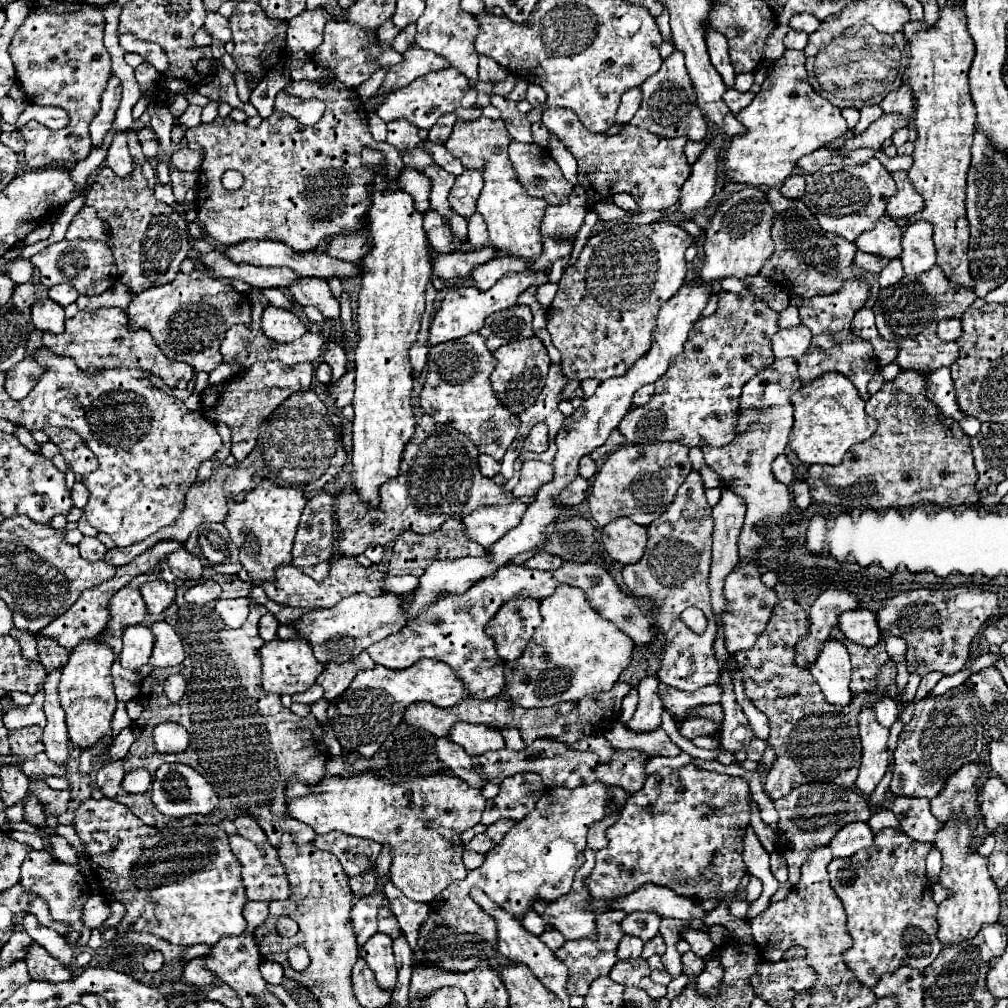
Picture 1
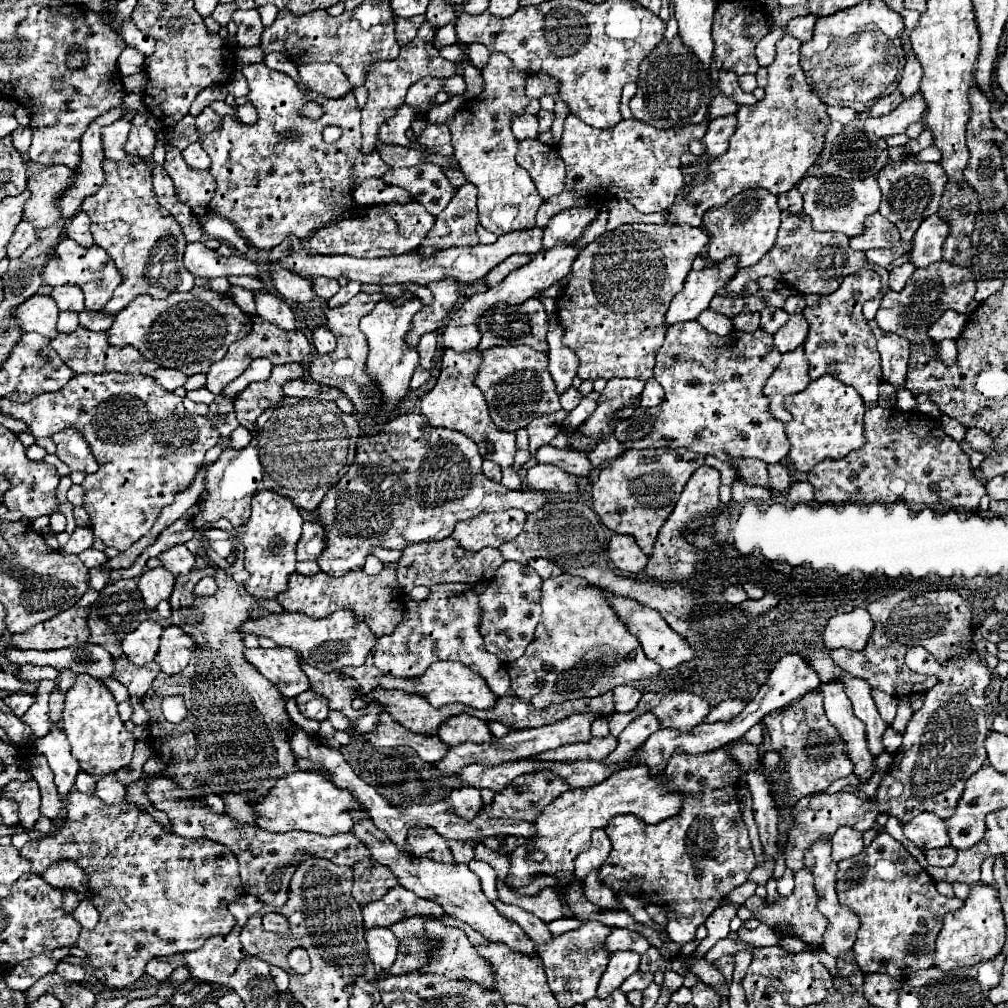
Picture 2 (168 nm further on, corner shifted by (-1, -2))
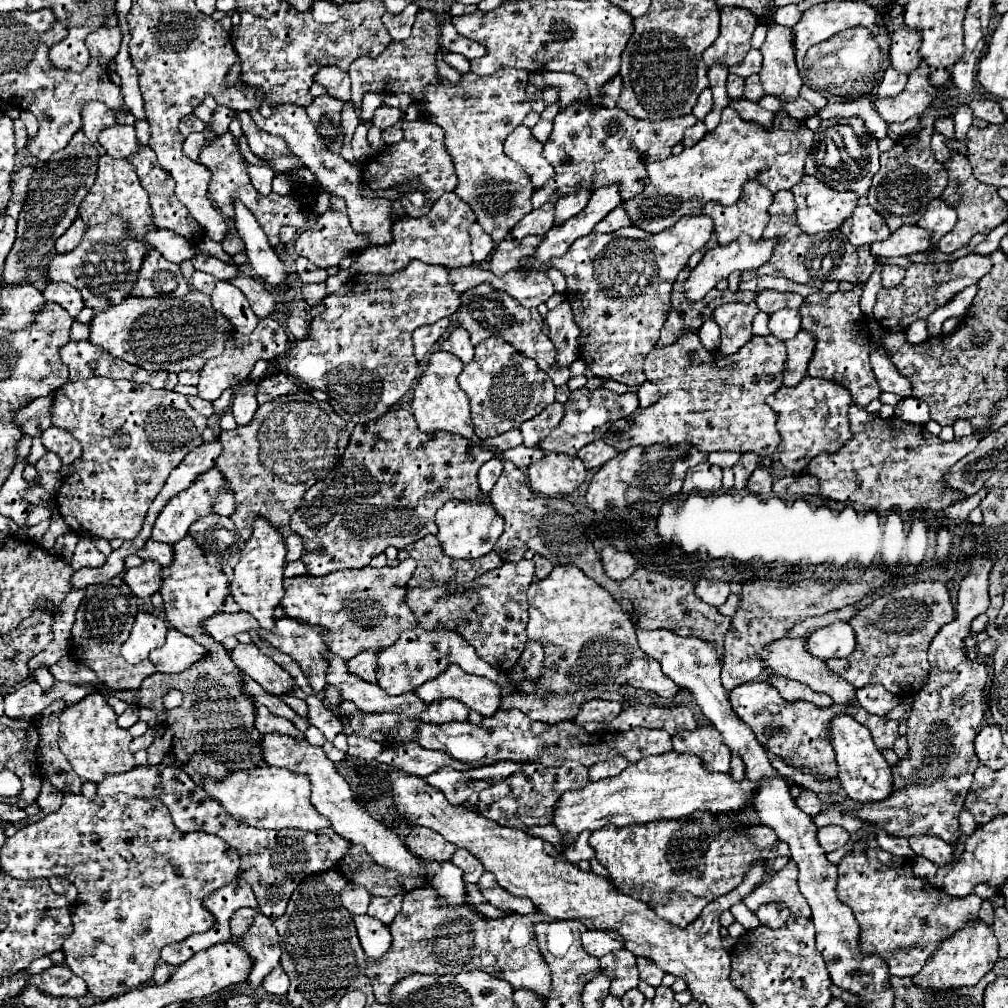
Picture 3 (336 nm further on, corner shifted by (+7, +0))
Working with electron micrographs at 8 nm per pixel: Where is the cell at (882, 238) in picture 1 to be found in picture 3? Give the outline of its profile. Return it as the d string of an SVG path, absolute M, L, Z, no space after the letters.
M859 205L851 213L851 217L841 223L839 229L853 245L869 245L875 241L883 241L891 235L885 219L869 205Z

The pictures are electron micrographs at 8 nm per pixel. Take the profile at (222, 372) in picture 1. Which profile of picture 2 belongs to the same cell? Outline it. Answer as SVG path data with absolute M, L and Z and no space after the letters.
M255 359L249 369L245 373L241 373L241 377L237 377L233 383L229 383L225 387L225 391L221 395L239 395L239 391L243 391L249 383L253 381L265 381L271 375L273 365L267 359Z

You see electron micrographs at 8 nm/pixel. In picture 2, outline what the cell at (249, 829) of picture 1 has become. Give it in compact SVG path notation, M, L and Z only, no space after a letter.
M228 794L223 798L223 801L225 813L232 819L255 825L252 823L254 820L253 809L240 794Z

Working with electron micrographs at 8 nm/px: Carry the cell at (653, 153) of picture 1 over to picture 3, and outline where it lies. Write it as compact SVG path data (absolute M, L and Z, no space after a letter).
M573 103L569 107L565 107L555 119L553 119L553 131L549 135L549 139L543 143L543 157L553 165L555 175L541 187L535 189L531 203L533 209L543 207L549 201L557 201L559 197L565 197L569 193L575 193L579 189L599 189L599 187L607 187L611 183L619 183L621 185L621 197L623 201L639 195L645 185L649 183L647 177L647 163L651 161L661 161L667 159L671 155L671 149L683 139L683 131L687 127L693 125L693 121L697 121L691 113L685 117L677 117L673 121L637 121L631 115L627 115L623 109L615 107L615 109L585 109L585 105L581 103Z

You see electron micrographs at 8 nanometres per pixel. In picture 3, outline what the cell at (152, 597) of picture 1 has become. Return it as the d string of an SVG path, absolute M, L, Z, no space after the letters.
M143 561L139 567L127 569L123 579L137 597L149 599L161 587L161 565L157 561Z

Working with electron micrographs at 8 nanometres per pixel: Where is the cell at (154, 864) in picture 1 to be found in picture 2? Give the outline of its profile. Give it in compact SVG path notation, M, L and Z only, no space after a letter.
M71 791L67 819L57 831L21 847L21 855L31 861L31 873L35 875L41 875L59 859L73 859L89 875L89 899L101 913L101 919L95 929L83 929L75 945L87 951L89 963L97 969L97 977L113 989L135 983L153 957L197 951L211 935L227 935L235 925L229 903L243 895L237 859L225 845L205 837L185 839L161 831L161 825L133 803L105 805L97 795L79 791Z

